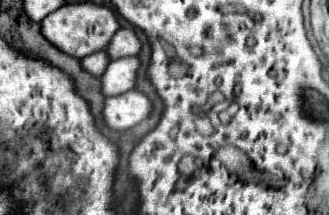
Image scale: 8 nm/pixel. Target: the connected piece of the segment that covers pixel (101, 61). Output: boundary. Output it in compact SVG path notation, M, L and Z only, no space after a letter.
M101 50L101 52L97 52L97 54L85 56L85 58L81 60L83 68L85 68L87 72L91 72L93 76L103 76L103 72L105 72L107 66L109 66L109 62L111 62L111 58L109 58L107 50Z

